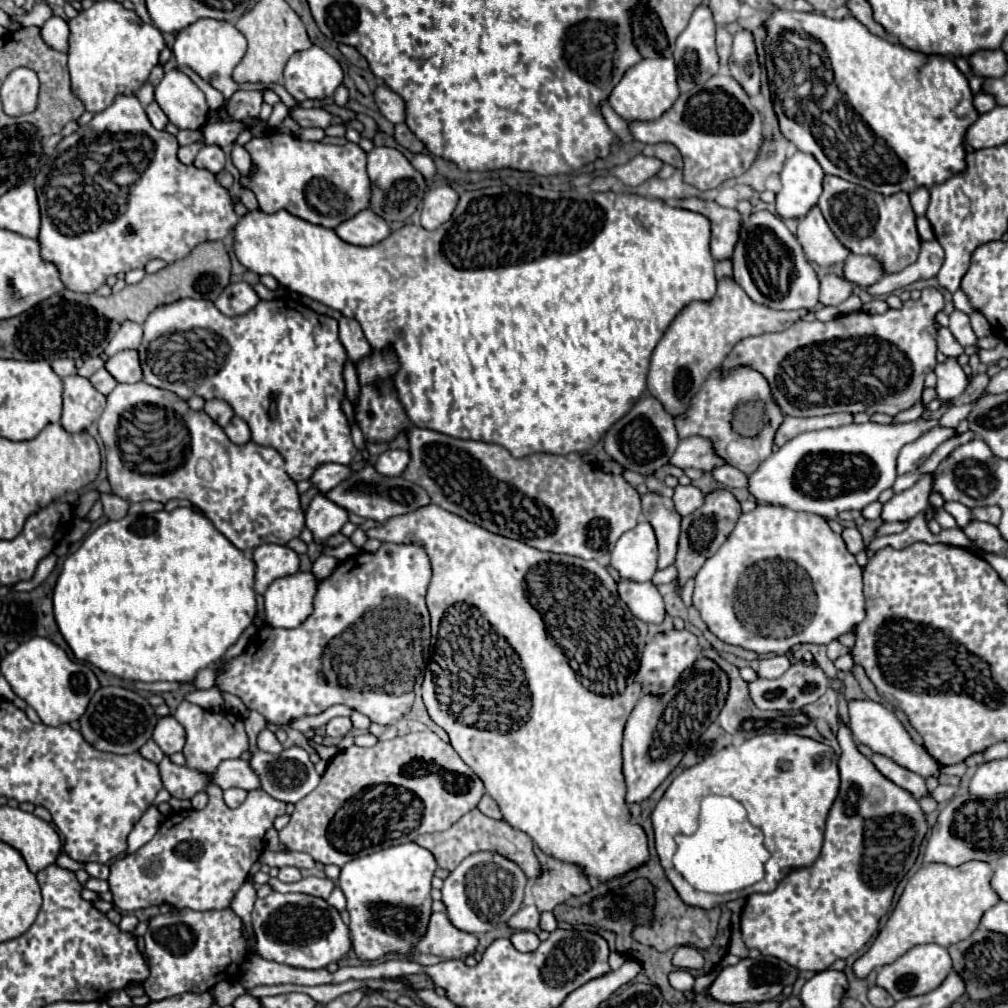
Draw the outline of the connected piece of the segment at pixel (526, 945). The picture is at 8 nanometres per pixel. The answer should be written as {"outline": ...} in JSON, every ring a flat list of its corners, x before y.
{"outline":[[516,930,512,936,510,936,510,942,514,944,516,950,520,952,534,952,538,946,540,946,540,940,534,932,524,932,524,930]]}

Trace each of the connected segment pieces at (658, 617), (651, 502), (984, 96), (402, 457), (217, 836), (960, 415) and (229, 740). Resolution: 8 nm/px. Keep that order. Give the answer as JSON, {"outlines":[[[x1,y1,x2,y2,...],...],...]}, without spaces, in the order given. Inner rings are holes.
{"outlines":[[[620,578,618,594,628,604,630,612,642,622,660,624,664,620,664,614,666,614,664,602,652,582,632,582,632,580]],[[658,494,642,496,642,514,652,524,658,538,658,570,664,570,674,564,678,540,680,540,680,514,676,514,672,498]],[[980,90,980,92,974,96,974,106,976,106,976,110,978,110,980,114,984,114,984,112,994,110,998,104,996,104,996,100,992,98,992,94]],[[386,450,374,464,380,476,400,476,410,462,410,454,404,450]],[[210,786,206,790,210,802,202,810,190,812,174,812,164,818,156,836,136,850,134,860,118,858,110,866,110,892,114,896,114,906,122,912,132,912,138,908,170,904,174,908,190,908,190,910,224,910,230,908,234,894,246,882,252,864,260,858,264,850,264,834,272,828,276,816,286,812,286,804,264,794,264,790,250,790,248,798,238,808,228,808,222,800,222,790,218,786]],[[970,402,970,404,964,404,964,406,952,406,942,418,940,418,940,424,944,428,958,428,958,424,972,412,972,406,976,406,976,402]],[[182,702,174,712,174,718,186,730,186,746,182,752,186,756,188,768,214,772,222,760,238,758,242,752,248,750,248,736,244,732,244,722,240,716,234,716,232,712,208,712,196,704]]]}

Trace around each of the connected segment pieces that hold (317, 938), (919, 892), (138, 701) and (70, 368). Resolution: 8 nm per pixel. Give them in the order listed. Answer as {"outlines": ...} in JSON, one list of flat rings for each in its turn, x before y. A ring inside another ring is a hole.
{"outlines":[[[270,892,266,898,258,898,252,912,256,952,266,958,294,968,326,968,330,962,338,962,350,948,350,930,342,922,338,910,334,910,326,900,308,894,280,894]],[[966,862,956,868,946,864,922,866,908,880,898,904,894,906,886,926,880,930,870,950,854,962,854,976,860,980,866,978,872,970,892,964,912,946,932,942,948,948,968,938,978,928,982,914,1000,902,998,894,990,888,990,878,992,866,986,862]],[[108,686,96,690,96,694,92,696,88,710,80,718,80,734,100,752,130,754,140,750,152,738,156,722,158,716,154,714,154,708,148,704,146,698,128,688]],[[70,358,54,360,54,362,50,362,50,366,52,366,52,370,54,370,54,372,56,372,60,378,64,378,64,376,70,376,70,374,76,374,74,362,72,362]]]}

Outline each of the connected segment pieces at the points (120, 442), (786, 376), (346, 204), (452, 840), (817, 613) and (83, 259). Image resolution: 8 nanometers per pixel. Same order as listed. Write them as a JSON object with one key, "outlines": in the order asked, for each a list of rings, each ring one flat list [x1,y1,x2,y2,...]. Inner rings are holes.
{"outlines":[[[146,382,118,384,108,394,108,404,98,420,98,432,106,448,110,486,116,496,128,502,154,500,166,504,172,498,190,500,216,526,216,530,242,552,250,552,266,542,286,546,292,538,298,538,304,528,300,494,284,470,284,458,280,452,254,442,244,446,232,444,208,414,190,410,184,400,168,390,154,388]],[[924,288,918,300,904,302,900,310,890,308,884,314,854,312,828,324,798,320,784,332,768,332,740,340,726,356,722,368,750,364,762,372,786,416,826,416,834,412,884,412,896,416,918,402,924,390,924,376,936,366,936,334,940,328,936,314,942,308,944,296,936,288]],[[270,132,266,136,254,136,244,148,256,172,240,176,240,184,254,192,262,212,272,214,276,210,288,210,306,222,336,228,370,204,366,154,358,144,348,142,346,146,332,146,304,142,294,134]],[[478,808,476,810,470,810,466,816,460,818,460,822,456,822,452,828,444,830,444,832,434,832,434,834,422,834,420,838,414,840,418,846,430,850,436,858,436,864,444,870,454,870,468,854,476,854,480,850,492,850,492,852,498,852,500,856,516,862,526,878,538,878,544,870,534,854,534,848,532,848,532,840,520,832,520,830,514,830,510,824,506,822,500,822,500,820,492,820,488,818,486,814,482,814]],[[758,504,752,512,738,518,726,542,696,574,692,604,708,624,708,630,722,642,742,646,756,654,786,654,796,644,830,644,842,634,854,632,866,614,862,568,844,546,842,536,836,534,828,526,828,520,818,514,770,504],[762,588,766,588,768,608,754,608,754,602,758,604,762,598]],[[120,96,116,102,112,102,112,106,108,106,108,110,94,114,86,126,80,126,70,136,64,136,60,144,48,154,44,170,40,170,40,174,34,178,42,214,38,242,44,262,52,262,58,268,66,290,84,294,96,292,112,274,144,268,152,258,176,262,188,256,196,244,208,240,224,240,232,232,238,216,234,214,230,192,214,180,212,172,178,162,176,150,176,138,168,132,156,130,150,124,136,96],[142,134,144,156,138,156]]]}

